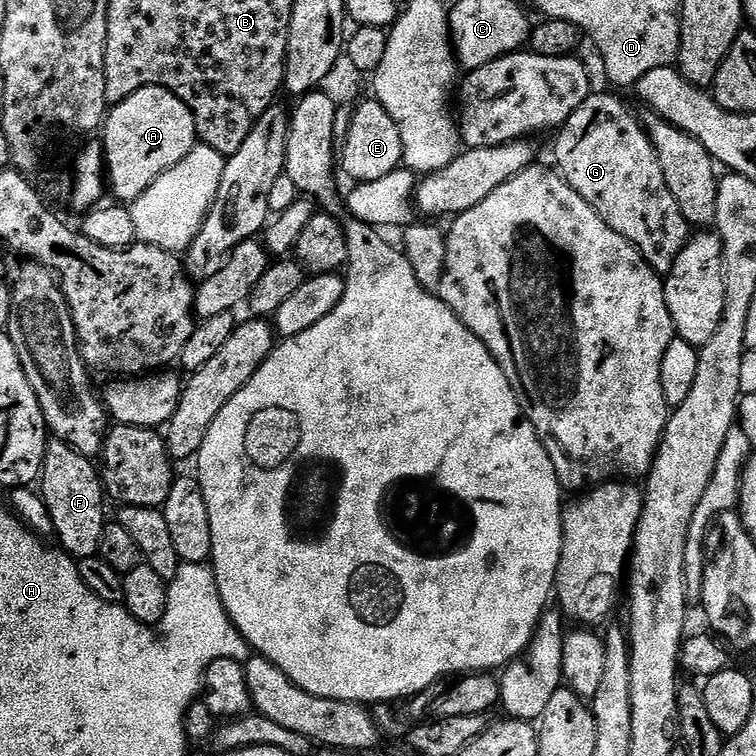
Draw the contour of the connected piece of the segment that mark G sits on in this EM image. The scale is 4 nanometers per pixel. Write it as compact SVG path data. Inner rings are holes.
M593 91L570 114L570 118L555 133L556 164L564 181L594 206L596 213L626 242L633 244L642 254L642 258L654 271L666 274L672 264L682 254L690 239L690 225L682 214L678 202L674 202L674 194L670 194L670 186L666 186L666 178L662 178L662 166L658 166L658 154L650 142L647 132L640 125L639 119L619 100L608 92Z

